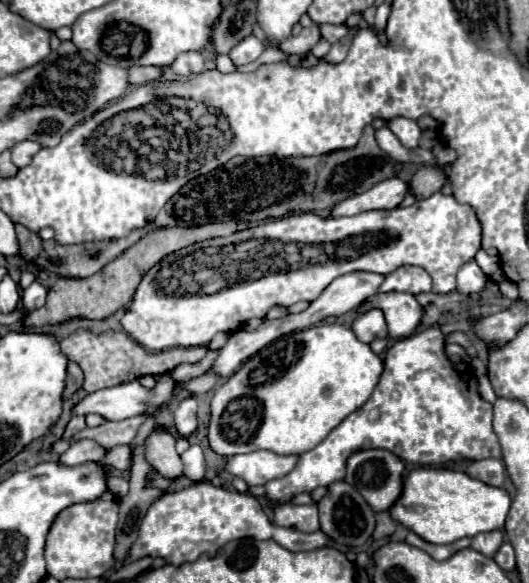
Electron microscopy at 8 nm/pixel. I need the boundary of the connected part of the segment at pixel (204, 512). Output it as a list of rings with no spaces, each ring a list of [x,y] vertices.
[[[195,482],[189,488],[183,488],[179,492],[165,492],[161,494],[145,512],[139,536],[131,544],[123,566],[151,556],[151,558],[163,558],[171,566],[181,566],[185,562],[195,562],[201,554],[215,556],[219,548],[223,548],[231,540],[239,538],[255,538],[255,540],[275,540],[283,548],[291,552],[303,552],[303,550],[315,550],[327,544],[327,536],[317,530],[311,534],[297,532],[293,528],[281,528],[269,522],[261,502],[255,496],[241,494],[241,492],[229,492],[225,488],[213,486],[211,482]]]

